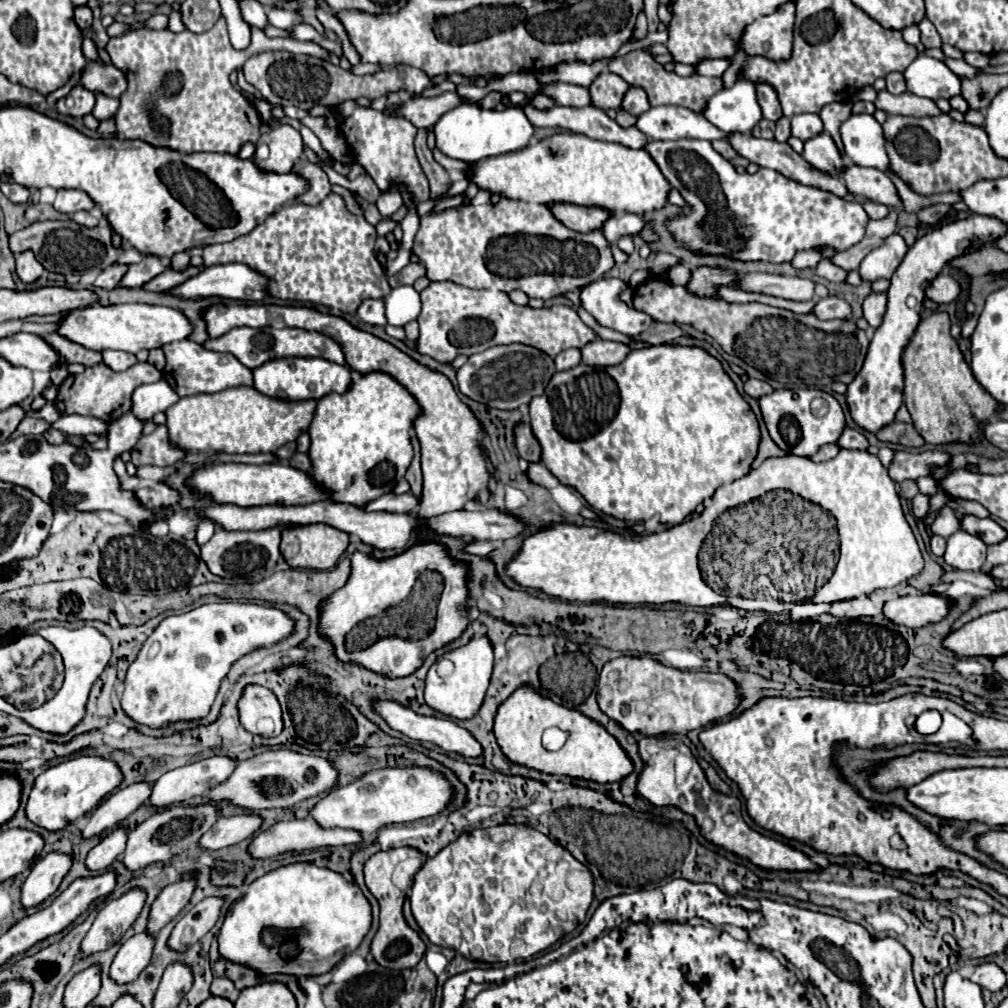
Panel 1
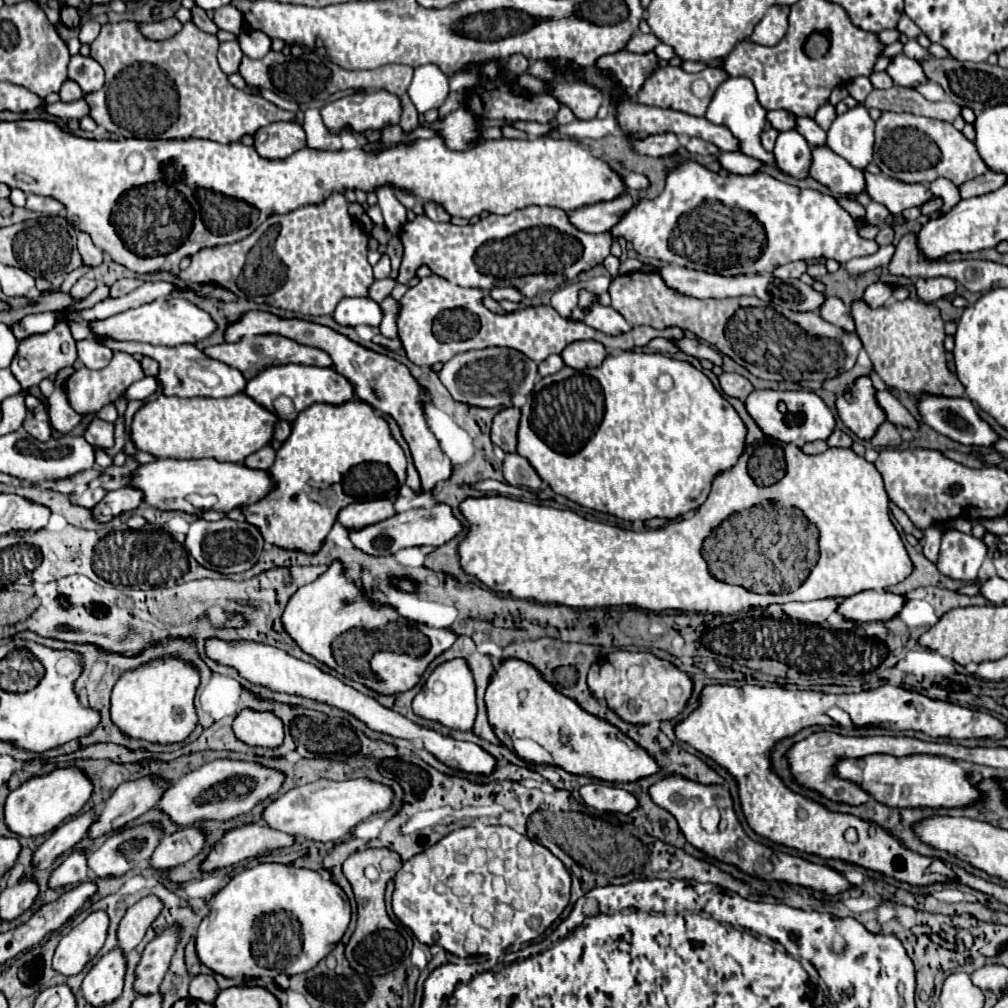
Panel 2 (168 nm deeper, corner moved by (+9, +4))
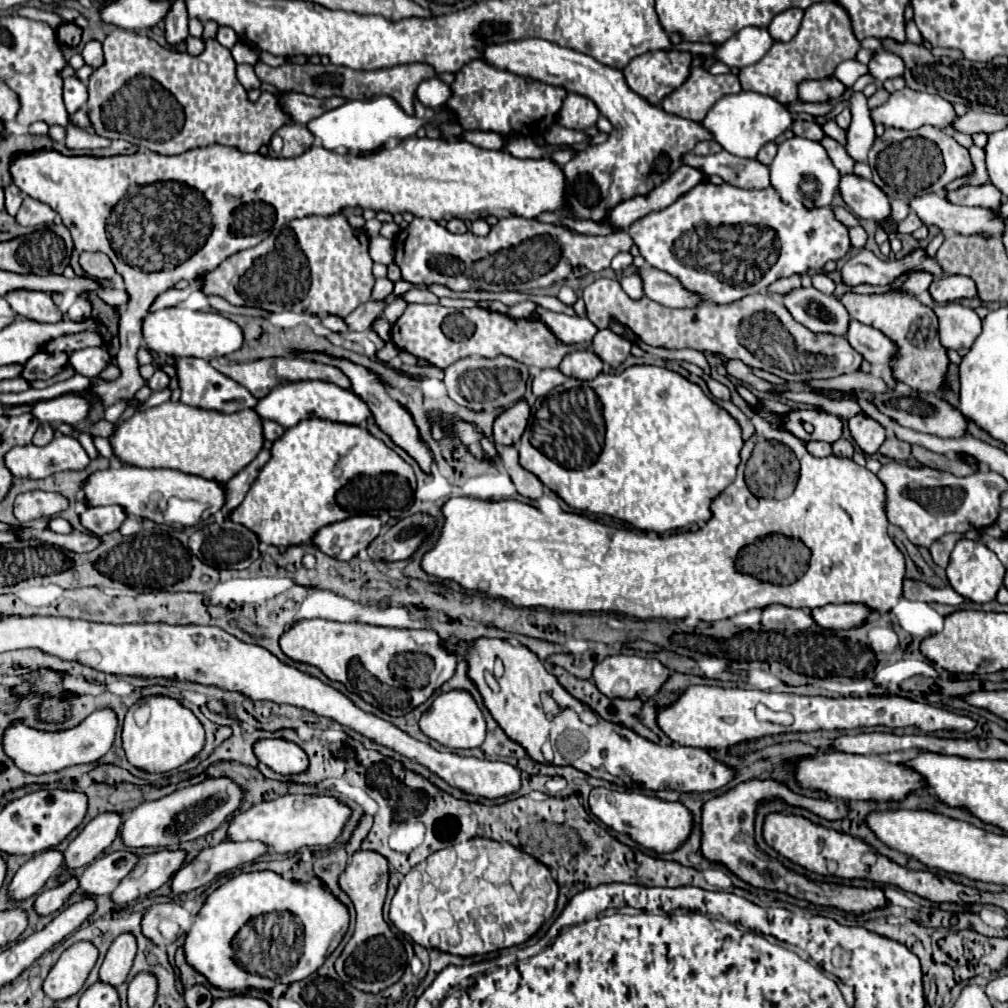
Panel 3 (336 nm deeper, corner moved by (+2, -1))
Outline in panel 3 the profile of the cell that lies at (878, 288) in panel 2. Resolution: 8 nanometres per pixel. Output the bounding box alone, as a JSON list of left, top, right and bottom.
[904,272,934,296]

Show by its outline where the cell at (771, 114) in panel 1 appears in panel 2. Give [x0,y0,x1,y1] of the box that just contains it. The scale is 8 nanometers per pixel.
[767,111,795,131]

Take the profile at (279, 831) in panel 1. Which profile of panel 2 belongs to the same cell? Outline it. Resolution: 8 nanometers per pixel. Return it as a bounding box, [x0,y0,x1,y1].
[203,823,297,871]

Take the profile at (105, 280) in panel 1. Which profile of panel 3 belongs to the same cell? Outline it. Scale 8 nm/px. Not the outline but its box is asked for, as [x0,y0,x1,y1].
[68,298,92,322]

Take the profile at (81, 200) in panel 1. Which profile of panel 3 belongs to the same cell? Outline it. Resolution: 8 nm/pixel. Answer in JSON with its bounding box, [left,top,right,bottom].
[14,196,56,226]

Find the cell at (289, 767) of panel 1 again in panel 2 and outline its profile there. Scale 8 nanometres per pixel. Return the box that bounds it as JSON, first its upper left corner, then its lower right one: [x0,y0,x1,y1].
[157,759,287,825]

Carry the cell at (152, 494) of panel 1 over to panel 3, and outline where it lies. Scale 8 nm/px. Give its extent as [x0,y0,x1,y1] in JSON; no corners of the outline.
[80,506,126,536]

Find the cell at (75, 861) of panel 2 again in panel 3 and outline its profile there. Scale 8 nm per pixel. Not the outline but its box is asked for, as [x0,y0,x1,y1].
[34,878,78,916]

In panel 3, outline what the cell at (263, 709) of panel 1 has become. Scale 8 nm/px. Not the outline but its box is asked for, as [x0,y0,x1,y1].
[254,738,308,776]

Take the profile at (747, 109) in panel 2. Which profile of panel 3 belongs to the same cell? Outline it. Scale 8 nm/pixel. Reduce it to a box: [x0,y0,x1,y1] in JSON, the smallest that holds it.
[700,90,792,158]

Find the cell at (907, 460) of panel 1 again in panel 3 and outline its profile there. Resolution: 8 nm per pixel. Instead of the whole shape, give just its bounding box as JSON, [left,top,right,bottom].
[878,462,1006,548]

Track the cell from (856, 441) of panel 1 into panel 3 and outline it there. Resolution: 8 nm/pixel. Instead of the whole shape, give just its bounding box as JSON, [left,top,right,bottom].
[832,438,854,458]

